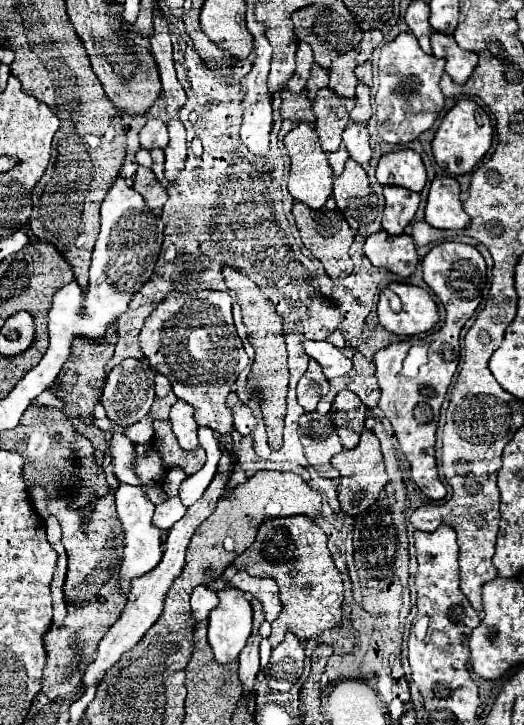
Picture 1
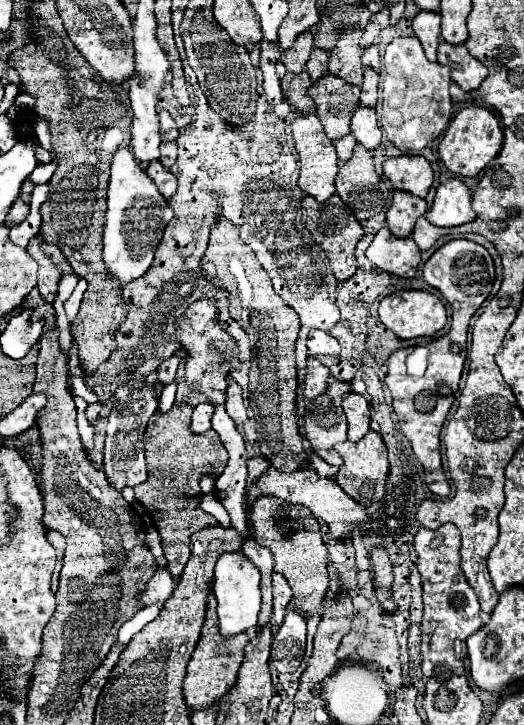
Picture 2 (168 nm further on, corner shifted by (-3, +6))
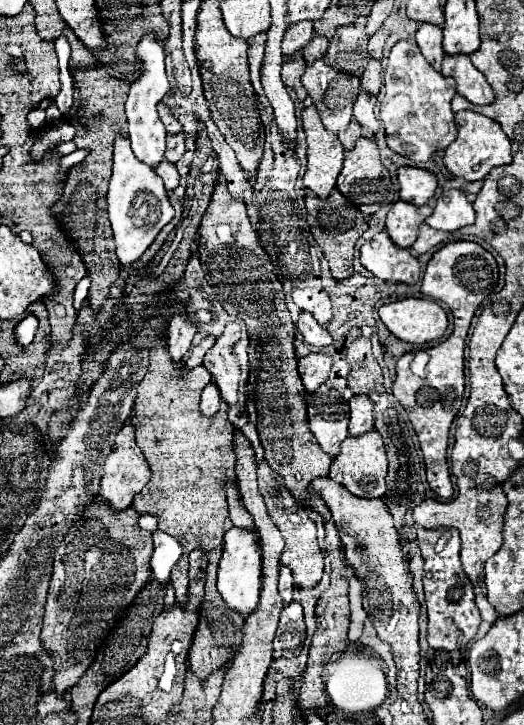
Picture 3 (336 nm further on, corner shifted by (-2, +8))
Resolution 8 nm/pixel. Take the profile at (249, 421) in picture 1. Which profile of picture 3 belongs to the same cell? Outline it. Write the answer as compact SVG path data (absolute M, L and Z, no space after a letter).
M230 322L222 336L218 338L216 346L208 350L204 356L204 368L210 370L214 382L222 392L222 400L226 404L238 404L238 380L240 380L240 366L236 358L230 354L232 346L240 340L240 326Z

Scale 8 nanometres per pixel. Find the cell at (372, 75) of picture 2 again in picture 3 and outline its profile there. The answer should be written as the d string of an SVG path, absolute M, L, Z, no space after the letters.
M370 60L364 74L362 74L362 88L370 94L378 94L380 86L382 86L382 78L380 78L380 72L382 72L382 64L378 60Z

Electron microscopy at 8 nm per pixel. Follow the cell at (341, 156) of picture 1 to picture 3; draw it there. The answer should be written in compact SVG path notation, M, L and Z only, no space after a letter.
M352 120L350 126L348 126L344 132L338 134L338 138L340 138L340 142L342 142L342 146L344 146L346 150L352 150L354 144L356 144L356 140L358 140L360 136L362 136L362 126L360 126L356 120Z

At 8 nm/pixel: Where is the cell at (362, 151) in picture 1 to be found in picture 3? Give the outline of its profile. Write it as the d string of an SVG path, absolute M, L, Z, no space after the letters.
M360 90L356 102L354 102L354 118L360 122L362 128L370 130L372 134L378 132L378 118L374 114L374 104L376 104L376 96L368 94L364 90Z

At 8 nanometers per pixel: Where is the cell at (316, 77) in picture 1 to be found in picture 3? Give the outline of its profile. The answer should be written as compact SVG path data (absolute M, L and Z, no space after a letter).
M314 36L310 40L310 44L306 48L302 48L306 64L314 64L318 58L324 58L326 48L328 48L328 38L326 36Z

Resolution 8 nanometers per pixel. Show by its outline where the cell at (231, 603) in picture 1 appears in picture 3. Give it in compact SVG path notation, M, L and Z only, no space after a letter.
M230 528L224 536L224 554L218 568L218 590L224 602L242 616L248 616L258 606L260 578L262 578L262 552L258 534L246 528Z

